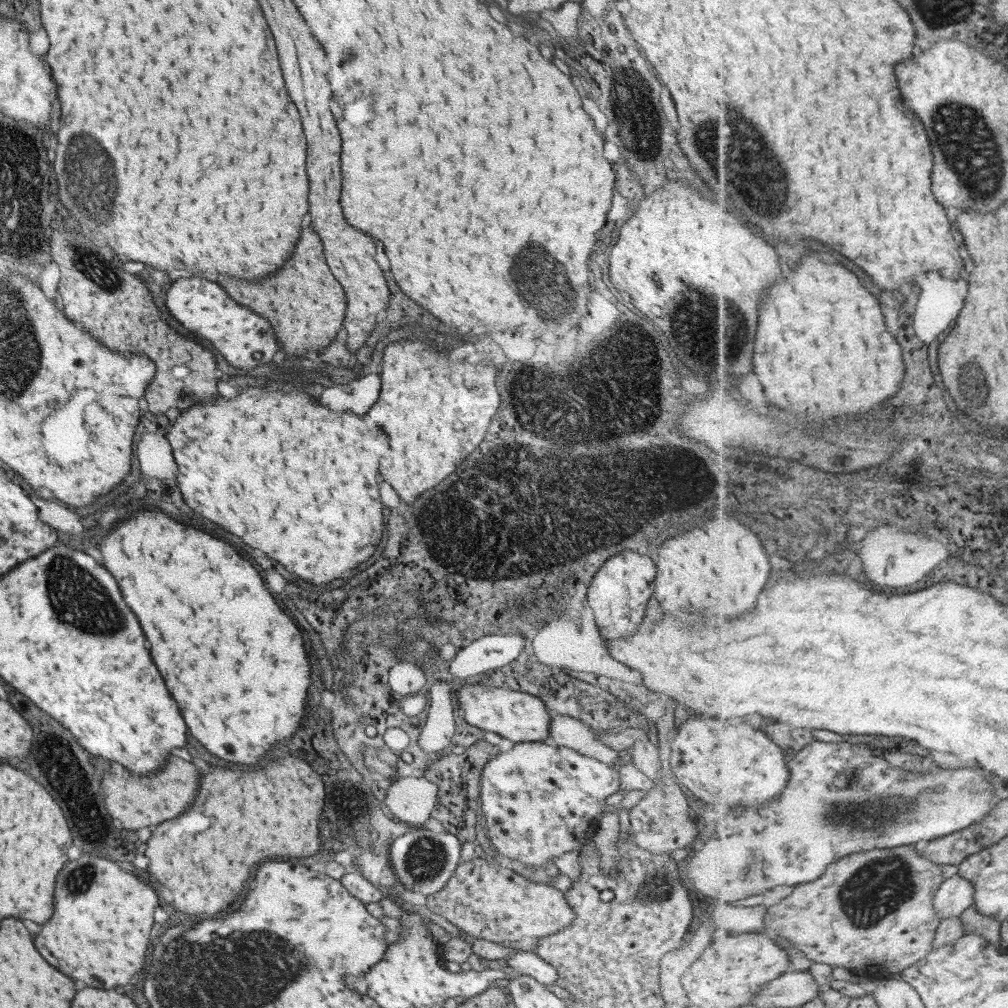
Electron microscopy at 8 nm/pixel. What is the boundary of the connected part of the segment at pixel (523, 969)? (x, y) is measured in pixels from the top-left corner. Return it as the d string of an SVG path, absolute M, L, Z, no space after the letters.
M514 950L511 957L505 960L514 972L526 974L544 986L556 984L558 974L555 968L551 968L531 951Z

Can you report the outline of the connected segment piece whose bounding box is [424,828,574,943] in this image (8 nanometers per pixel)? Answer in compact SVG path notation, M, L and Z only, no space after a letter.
M477 828L477 842L473 842L473 844L477 845L477 850L479 850L477 856L479 857L473 857L469 861L459 861L445 886L439 892L426 896L425 908L437 916L445 918L447 922L471 938L483 938L496 943L505 942L505 940L513 942L525 938L525 936L527 938L543 938L572 924L574 912L568 905L564 893L552 886L529 881L529 879L515 873L511 868L502 866L501 863L504 859L492 847L485 846L483 838L485 838L485 828Z

